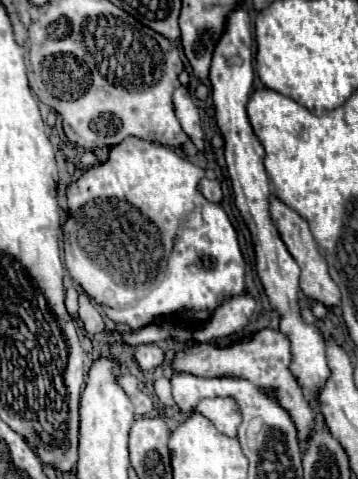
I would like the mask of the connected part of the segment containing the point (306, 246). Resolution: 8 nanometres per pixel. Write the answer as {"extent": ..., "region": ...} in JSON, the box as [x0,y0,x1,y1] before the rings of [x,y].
{"extent":[270,197,340,307],"region":[[[270,197],[270,213],[272,213],[272,221],[278,227],[278,233],[282,237],[282,241],[286,243],[290,255],[296,259],[296,263],[300,265],[302,273],[300,273],[300,289],[308,299],[314,299],[318,303],[324,303],[326,307],[338,307],[340,305],[340,289],[338,285],[332,281],[330,273],[328,273],[328,265],[324,261],[324,257],[318,251],[316,239],[312,237],[308,223],[290,207],[286,207],[278,197]]]}

